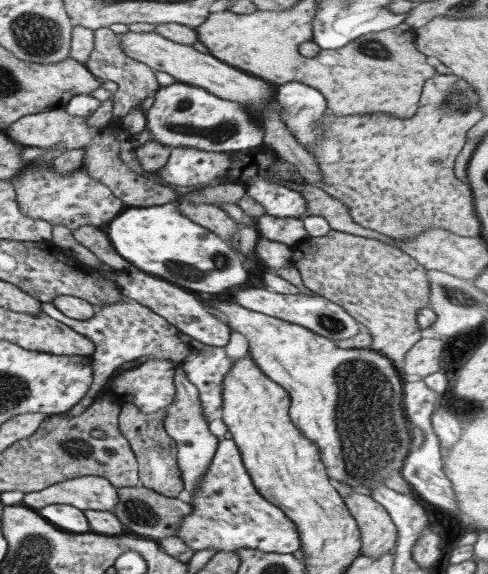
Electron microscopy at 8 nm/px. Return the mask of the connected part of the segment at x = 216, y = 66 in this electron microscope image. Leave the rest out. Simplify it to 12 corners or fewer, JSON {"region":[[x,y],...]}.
{"region":[[152,32],[117,35],[132,60],[240,103],[263,124],[275,86]]}

